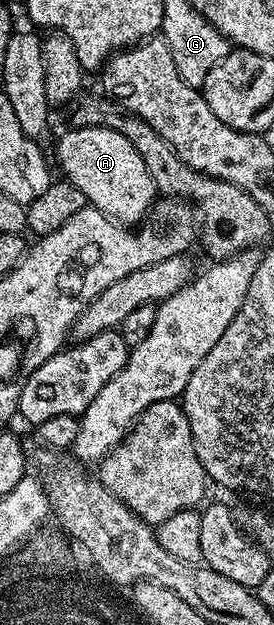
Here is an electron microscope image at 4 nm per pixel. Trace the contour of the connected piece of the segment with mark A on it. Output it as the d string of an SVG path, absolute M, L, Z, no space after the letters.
M104 126L70 127L68 131L62 134L61 141L57 144L57 164L62 172L60 175L81 190L88 203L98 208L105 216L110 216L118 224L140 225L158 199L159 193L151 174L147 174L147 166L143 158L139 158L139 150L135 150L135 146L131 146L131 142L123 138L123 134Z

